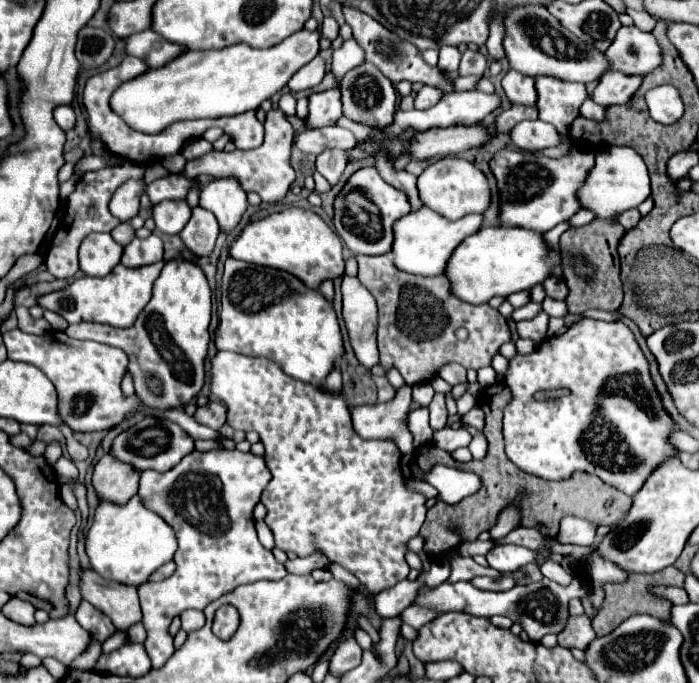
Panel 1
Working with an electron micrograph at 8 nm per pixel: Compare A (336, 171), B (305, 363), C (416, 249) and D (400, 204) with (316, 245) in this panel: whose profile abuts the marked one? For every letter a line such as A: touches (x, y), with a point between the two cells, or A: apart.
A: apart
B: touches (275, 269)
C: apart
D: touches (336, 233)

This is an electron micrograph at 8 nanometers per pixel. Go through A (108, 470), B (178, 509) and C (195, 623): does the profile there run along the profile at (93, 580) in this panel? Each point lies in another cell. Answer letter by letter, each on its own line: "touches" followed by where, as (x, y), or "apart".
A: apart
B: touches (139, 603)
C: apart

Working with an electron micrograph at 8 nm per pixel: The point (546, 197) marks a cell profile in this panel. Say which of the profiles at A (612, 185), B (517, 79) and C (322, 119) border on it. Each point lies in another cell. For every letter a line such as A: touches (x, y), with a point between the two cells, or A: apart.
A: touches (585, 180)
B: apart
C: apart

